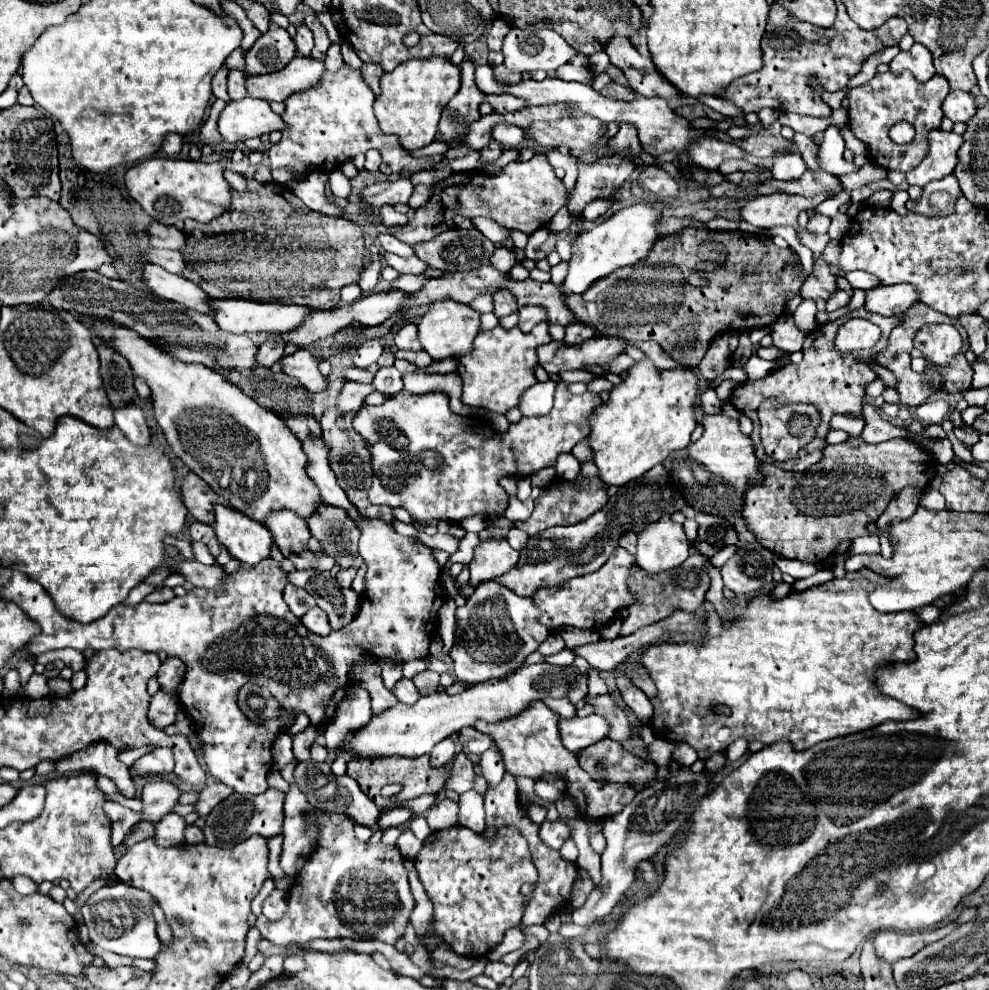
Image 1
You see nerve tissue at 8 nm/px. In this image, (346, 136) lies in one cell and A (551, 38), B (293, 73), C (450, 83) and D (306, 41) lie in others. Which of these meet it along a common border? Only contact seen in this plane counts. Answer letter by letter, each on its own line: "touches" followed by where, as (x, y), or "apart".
A: apart
B: touches (306, 88)
C: touches (386, 132)
D: apart

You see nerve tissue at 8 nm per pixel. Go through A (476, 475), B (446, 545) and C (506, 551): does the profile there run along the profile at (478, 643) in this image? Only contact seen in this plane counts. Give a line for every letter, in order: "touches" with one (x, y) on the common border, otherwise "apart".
A: apart
B: apart
C: touches (483, 581)

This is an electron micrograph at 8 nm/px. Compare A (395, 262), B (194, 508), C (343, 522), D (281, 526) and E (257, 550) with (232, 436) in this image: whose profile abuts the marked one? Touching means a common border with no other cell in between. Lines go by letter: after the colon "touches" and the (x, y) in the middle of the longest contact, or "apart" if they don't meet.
A: apart
B: touches (207, 484)
C: touches (313, 511)
D: touches (283, 509)
E: touches (247, 514)

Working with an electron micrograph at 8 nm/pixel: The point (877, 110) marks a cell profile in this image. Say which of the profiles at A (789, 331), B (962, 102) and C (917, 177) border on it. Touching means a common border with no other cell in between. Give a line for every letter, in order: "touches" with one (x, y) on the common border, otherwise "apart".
A: apart
B: touches (942, 102)
C: touches (927, 149)

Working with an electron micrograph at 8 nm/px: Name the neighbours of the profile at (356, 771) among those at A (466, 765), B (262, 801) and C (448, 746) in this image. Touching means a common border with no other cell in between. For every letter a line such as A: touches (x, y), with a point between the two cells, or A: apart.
A: touches (447, 779)
B: apart
C: touches (435, 765)

